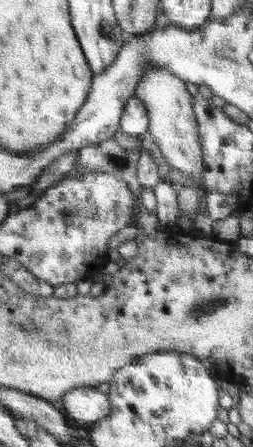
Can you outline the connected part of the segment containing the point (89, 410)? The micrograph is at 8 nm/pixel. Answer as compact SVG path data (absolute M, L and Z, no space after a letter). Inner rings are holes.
M79 387L64 395L64 403L60 406L70 424L77 428L90 428L91 425L102 420L112 411L112 402L106 394L102 394L95 387Z

